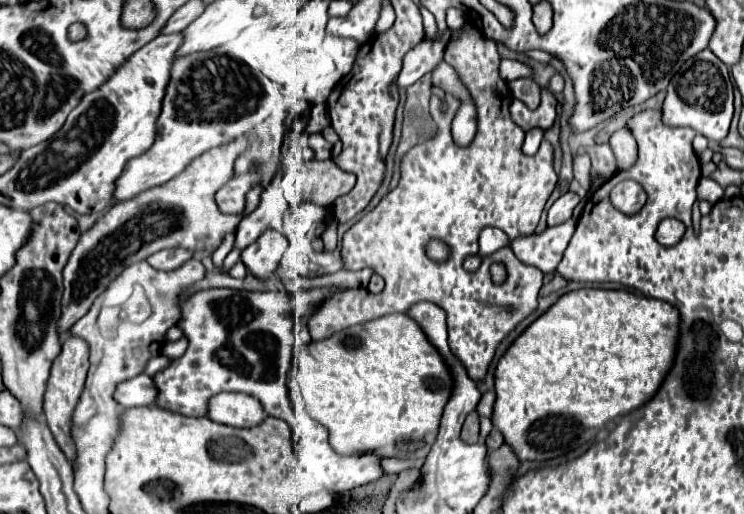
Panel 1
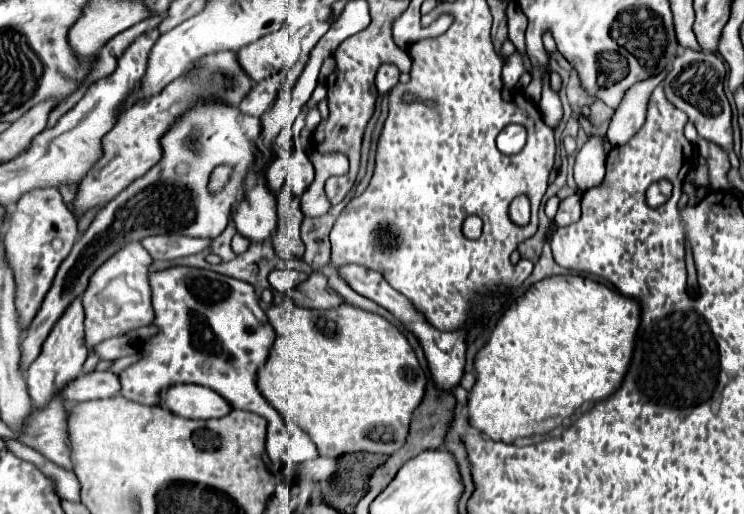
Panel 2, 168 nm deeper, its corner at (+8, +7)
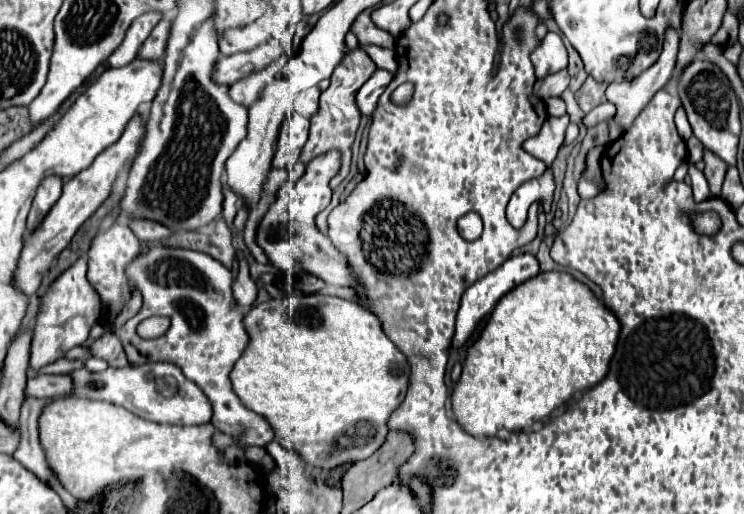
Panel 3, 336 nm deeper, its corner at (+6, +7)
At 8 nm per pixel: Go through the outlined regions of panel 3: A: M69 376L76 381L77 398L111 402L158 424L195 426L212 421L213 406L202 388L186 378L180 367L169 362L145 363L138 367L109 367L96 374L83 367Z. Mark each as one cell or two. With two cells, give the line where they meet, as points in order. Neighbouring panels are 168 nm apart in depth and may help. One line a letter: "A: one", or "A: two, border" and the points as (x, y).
A: one

